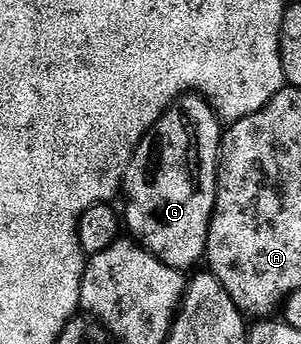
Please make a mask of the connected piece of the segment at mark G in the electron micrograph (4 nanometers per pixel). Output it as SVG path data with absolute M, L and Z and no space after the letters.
M183 94L178 97L176 106L166 109L155 124L147 132L146 137L138 143L138 148L134 152L134 157L130 159L130 164L126 167L126 179L124 181L124 196L126 192L126 216L124 212L124 228L131 237L142 247L149 250L160 262L179 270L193 269L197 260L201 261L206 255L206 243L208 242L208 230L210 229L210 219L214 213L214 203L216 202L216 190L218 189L218 149L222 146L222 134L224 128L220 123L214 108L201 94Z

